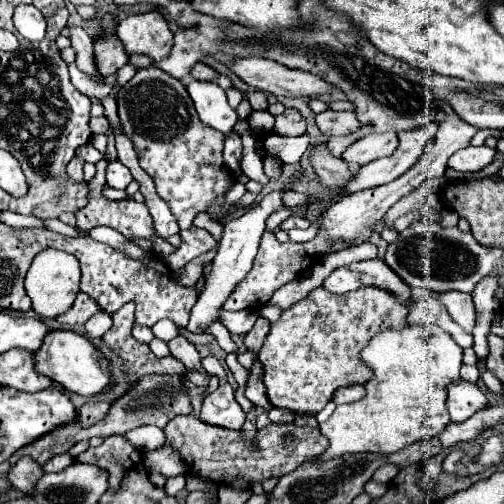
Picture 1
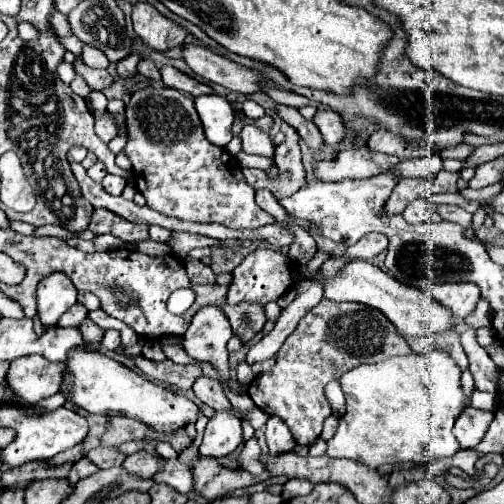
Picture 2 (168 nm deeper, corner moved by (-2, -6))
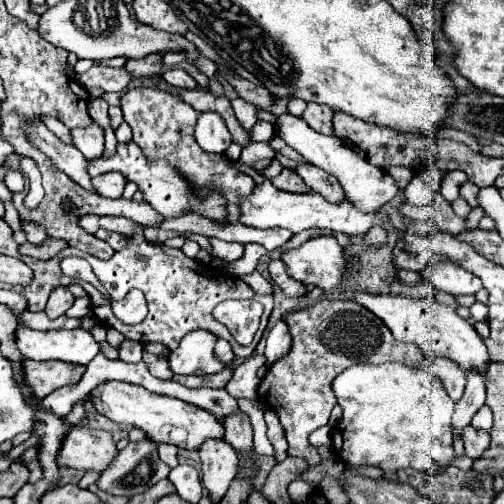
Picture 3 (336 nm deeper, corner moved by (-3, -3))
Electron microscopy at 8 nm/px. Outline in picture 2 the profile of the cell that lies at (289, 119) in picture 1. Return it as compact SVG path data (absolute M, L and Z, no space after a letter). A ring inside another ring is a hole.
M282 124L280 128L286 136L286 140L276 146L276 166L278 166L278 176L268 178L268 176L250 176L250 172L244 172L246 182L254 188L268 188L276 198L292 196L296 190L300 190L306 184L306 174L302 166L302 156L300 156L300 146L298 146L298 134L290 130L288 124Z

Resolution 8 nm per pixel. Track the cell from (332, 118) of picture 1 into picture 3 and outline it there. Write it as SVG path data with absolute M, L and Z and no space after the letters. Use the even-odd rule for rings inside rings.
M309 103L305 113L301 115L305 119L305 123L323 133L323 135L333 135L333 111L327 105L319 105L319 103Z

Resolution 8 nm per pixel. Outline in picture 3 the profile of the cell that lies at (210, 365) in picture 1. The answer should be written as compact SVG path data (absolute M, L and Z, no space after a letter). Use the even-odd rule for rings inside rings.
M207 439L199 447L199 457L203 463L203 487L209 491L211 499L219 503L237 475L237 455L225 439Z

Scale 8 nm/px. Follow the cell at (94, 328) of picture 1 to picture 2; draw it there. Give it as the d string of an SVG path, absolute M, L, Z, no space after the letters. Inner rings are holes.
M106 330L104 338L102 338L102 346L108 348L108 350L118 350L122 344L120 344L120 332L116 330Z

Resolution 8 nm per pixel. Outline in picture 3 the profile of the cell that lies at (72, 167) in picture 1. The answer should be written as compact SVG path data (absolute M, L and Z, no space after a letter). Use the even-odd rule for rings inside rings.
M97 123L83 129L73 129L73 143L85 155L85 159L93 161L103 153L103 129Z

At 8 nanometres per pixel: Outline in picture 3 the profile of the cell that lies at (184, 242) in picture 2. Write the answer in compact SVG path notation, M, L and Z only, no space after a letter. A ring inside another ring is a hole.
M209 239L209 241L211 241L213 253L223 261L235 261L243 255L243 245L239 245L239 243L227 243L227 241L219 241L219 239Z

